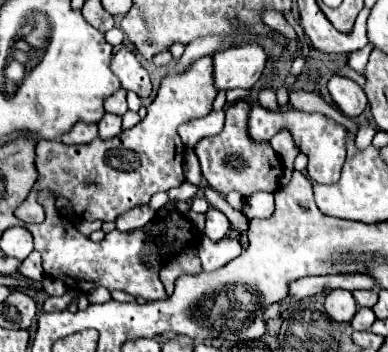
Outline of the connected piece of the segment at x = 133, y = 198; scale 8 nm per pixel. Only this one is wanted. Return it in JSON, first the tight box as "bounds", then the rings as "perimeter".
{"bounds":[16,54,218,222],"perimeter":[[[208,54],[208,56],[202,56],[196,62],[192,62],[192,66],[186,72],[166,74],[162,78],[162,84],[160,84],[160,90],[158,90],[154,102],[148,106],[146,118],[140,124],[136,124],[134,128],[122,130],[116,138],[112,138],[112,140],[96,138],[96,140],[92,140],[88,144],[80,144],[80,146],[68,146],[68,144],[62,144],[60,140],[40,140],[36,144],[38,180],[32,186],[28,198],[16,208],[16,218],[26,218],[26,222],[42,222],[44,220],[44,210],[36,202],[36,194],[44,188],[52,190],[56,196],[68,198],[70,204],[74,206],[74,212],[84,220],[114,222],[120,214],[128,212],[130,208],[148,204],[152,194],[180,186],[184,182],[184,170],[182,170],[184,144],[182,144],[180,136],[176,134],[176,128],[192,118],[206,116],[212,110],[212,102],[214,102],[216,94],[218,94],[218,90],[216,90],[216,86],[212,86],[212,54]]]}

